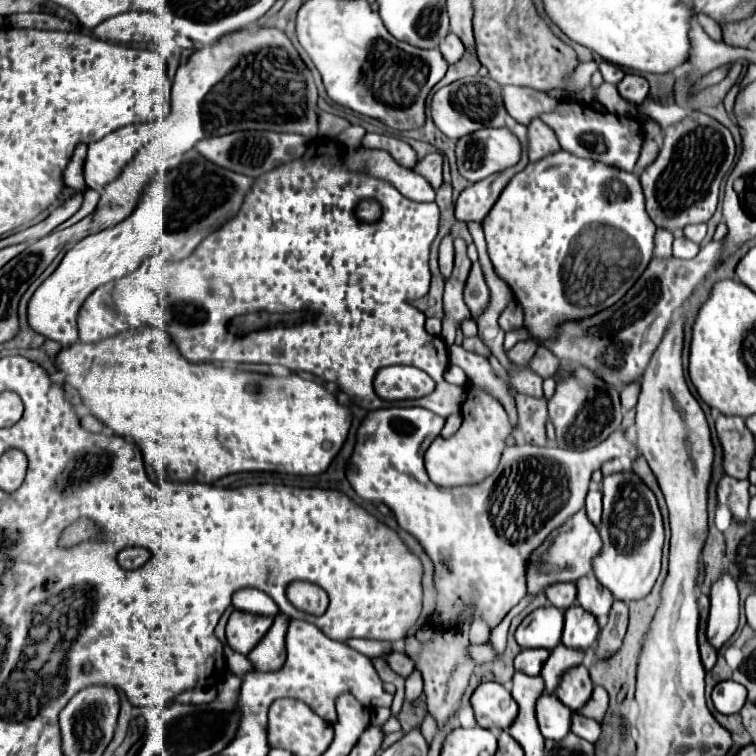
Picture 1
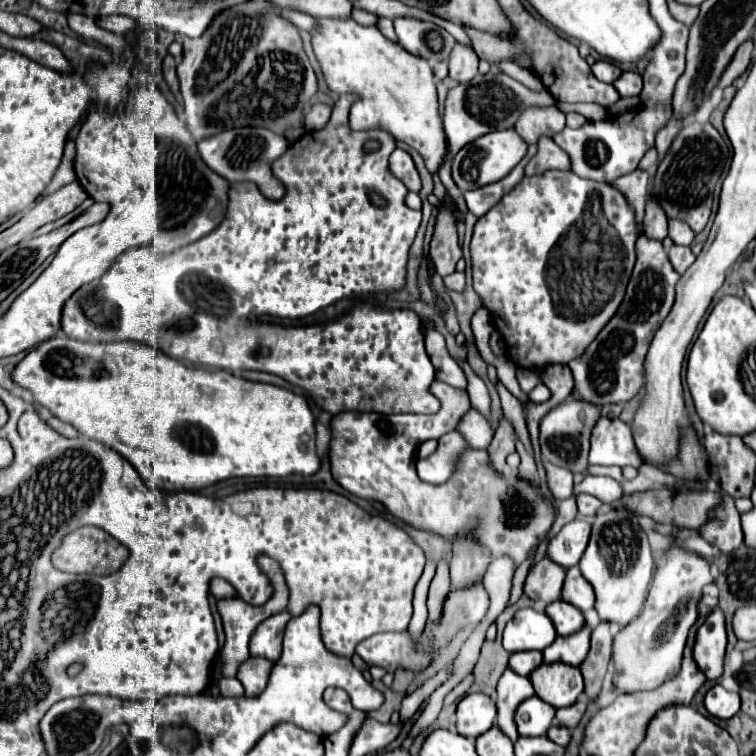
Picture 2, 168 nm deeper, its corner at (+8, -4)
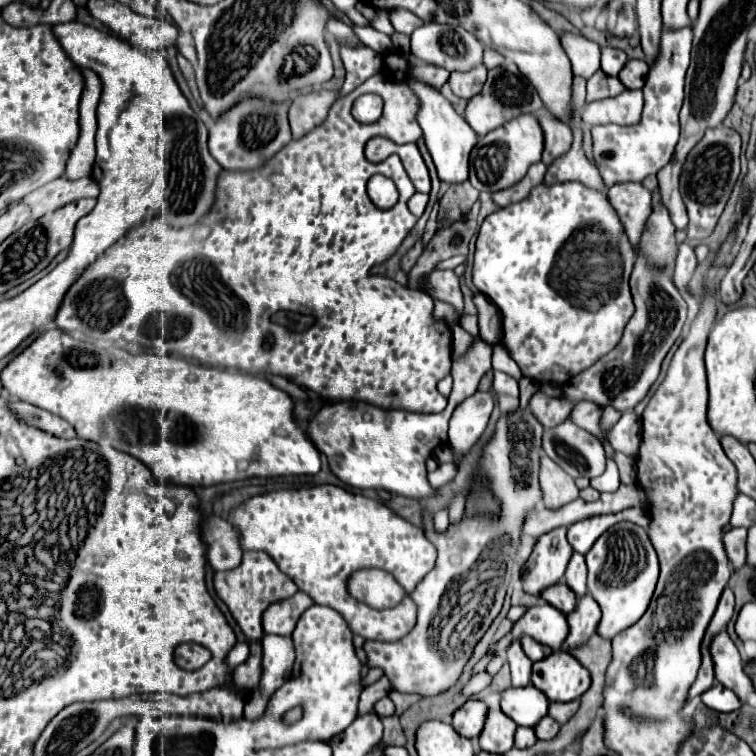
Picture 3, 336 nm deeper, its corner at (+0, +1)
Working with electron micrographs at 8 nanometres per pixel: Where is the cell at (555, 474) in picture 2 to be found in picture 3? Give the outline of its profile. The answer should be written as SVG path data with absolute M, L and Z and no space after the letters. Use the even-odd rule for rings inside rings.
M549 456L541 458L539 482L541 482L541 490L543 490L543 502L551 510L561 508L579 498L575 480L569 474L565 474Z

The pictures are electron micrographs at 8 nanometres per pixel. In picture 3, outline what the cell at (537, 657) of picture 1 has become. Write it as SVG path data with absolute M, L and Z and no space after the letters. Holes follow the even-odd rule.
M523 636L523 638L521 638L521 644L523 644L525 654L527 654L533 662L543 660L543 658L547 658L547 656L553 652L551 648L547 648L547 646L539 644L537 640L531 640L531 636Z

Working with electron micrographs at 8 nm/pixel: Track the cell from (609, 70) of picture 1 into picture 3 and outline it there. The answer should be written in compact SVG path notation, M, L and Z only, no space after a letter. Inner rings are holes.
M601 48L601 70L609 76L617 76L619 70L625 66L627 54L617 48Z

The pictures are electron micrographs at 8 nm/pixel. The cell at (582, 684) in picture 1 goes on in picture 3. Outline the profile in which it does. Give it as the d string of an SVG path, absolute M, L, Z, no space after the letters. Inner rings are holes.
M557 650L533 664L531 684L539 688L549 702L571 702L587 692L591 676L569 652Z

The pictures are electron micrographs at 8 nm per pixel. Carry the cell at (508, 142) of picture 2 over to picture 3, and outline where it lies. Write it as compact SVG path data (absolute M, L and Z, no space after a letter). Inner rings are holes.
M523 114L479 138L469 160L469 182L479 192L499 192L511 188L527 174L531 164L541 160L541 152L543 130L539 128L539 120L535 120L535 114Z

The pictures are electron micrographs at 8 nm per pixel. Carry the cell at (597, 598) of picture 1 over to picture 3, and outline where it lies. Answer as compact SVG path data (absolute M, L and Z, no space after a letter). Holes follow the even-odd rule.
M573 554L569 564L567 564L567 572L565 572L565 584L577 594L583 596L587 594L587 566L585 566L585 558L581 554Z

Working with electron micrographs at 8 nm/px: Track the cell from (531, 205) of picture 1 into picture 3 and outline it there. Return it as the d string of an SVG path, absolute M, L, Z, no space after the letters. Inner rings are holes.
M565 182L565 184L555 184L555 186L537 186L533 188L531 196L525 198L523 202L517 204L509 204L507 208L497 210L495 214L487 216L479 236L477 236L477 250L475 250L475 264L473 264L473 284L477 286L477 290L485 296L489 296L495 306L501 310L503 314L503 338L501 344L507 348L507 354L519 364L519 368L523 370L523 374L531 380L535 380L537 384L555 384L559 388L563 388L563 384L567 384L571 380L571 376L577 376L579 372L587 370L591 364L595 364L595 360L599 360L599 356L605 356L611 348L615 348L623 336L623 328L627 324L627 320L633 316L635 308L633 308L633 300L631 300L631 292L629 292L629 276L635 264L635 252L633 246L627 240L627 234L615 214L615 210L609 206L607 196L601 192L595 192L591 188L585 188L579 182Z

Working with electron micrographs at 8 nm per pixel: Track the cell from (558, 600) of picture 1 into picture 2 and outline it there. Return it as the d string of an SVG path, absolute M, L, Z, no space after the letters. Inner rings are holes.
M547 557L541 559L527 575L525 581L525 593L533 601L545 601L553 603L561 599L561 589L563 589L563 579L565 571L557 563L549 561Z

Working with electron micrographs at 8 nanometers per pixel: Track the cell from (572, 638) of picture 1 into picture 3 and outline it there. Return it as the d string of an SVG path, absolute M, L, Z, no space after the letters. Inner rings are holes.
M555 584L551 588L545 588L539 596L547 600L551 606L555 606L557 610L561 610L563 614L569 614L571 610L575 610L575 604L577 604L577 596L575 592L571 592L571 588L567 588L567 584Z

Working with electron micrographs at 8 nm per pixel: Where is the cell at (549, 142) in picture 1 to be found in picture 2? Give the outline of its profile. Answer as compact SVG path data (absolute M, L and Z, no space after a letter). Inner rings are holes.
M539 137L537 141L537 153L531 157L531 161L525 167L525 175L539 175L547 169L571 169L571 161L567 153L555 145L551 137Z

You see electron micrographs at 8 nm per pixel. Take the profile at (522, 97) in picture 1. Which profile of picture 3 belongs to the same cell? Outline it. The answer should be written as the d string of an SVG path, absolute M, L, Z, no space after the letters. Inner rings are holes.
M547 112L539 114L539 124L543 128L545 134L545 150L543 150L543 164L551 164L551 160L555 160L555 156L563 156L563 152L567 152L567 148L571 148L571 128L563 122L559 122L557 118L553 118Z

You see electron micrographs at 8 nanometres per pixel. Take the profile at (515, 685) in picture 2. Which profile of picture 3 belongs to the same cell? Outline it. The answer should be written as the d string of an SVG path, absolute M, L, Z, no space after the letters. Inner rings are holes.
M513 640L507 648L507 658L511 666L511 686L527 686L531 684L531 666L533 662L525 656L521 648L521 640Z

